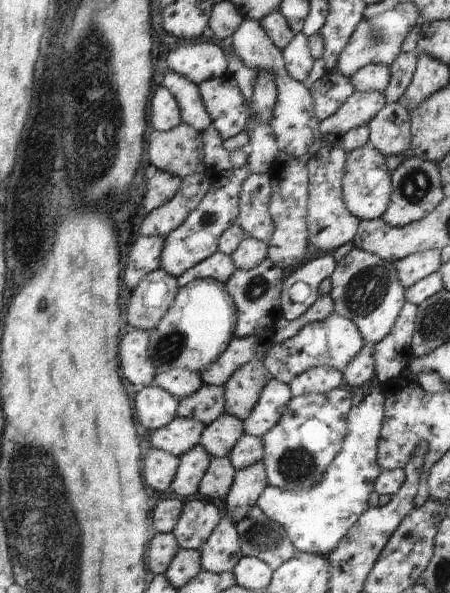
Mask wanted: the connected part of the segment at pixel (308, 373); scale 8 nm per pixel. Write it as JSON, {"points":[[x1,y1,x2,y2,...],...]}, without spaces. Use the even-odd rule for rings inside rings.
{"points":[[328,366,306,370,289,384,293,398,307,394,323,394,345,385,342,373]]}

